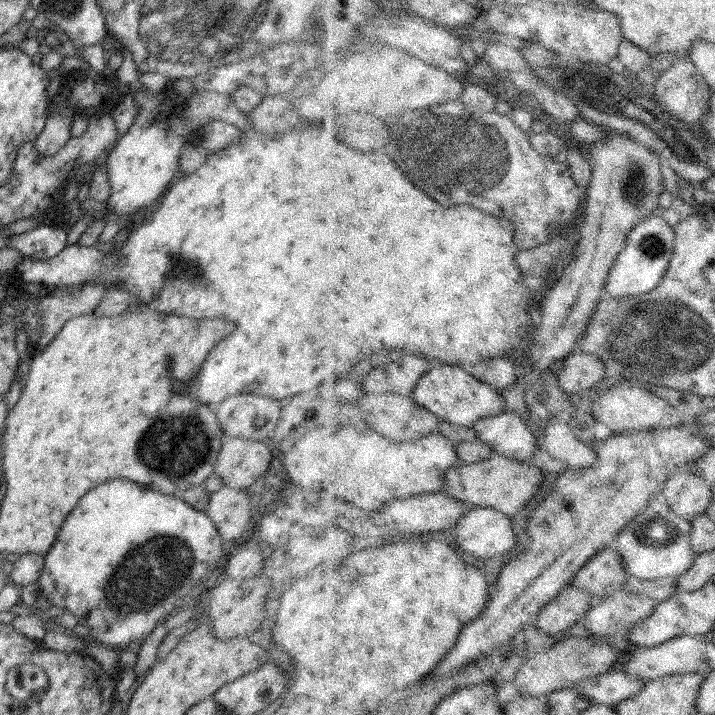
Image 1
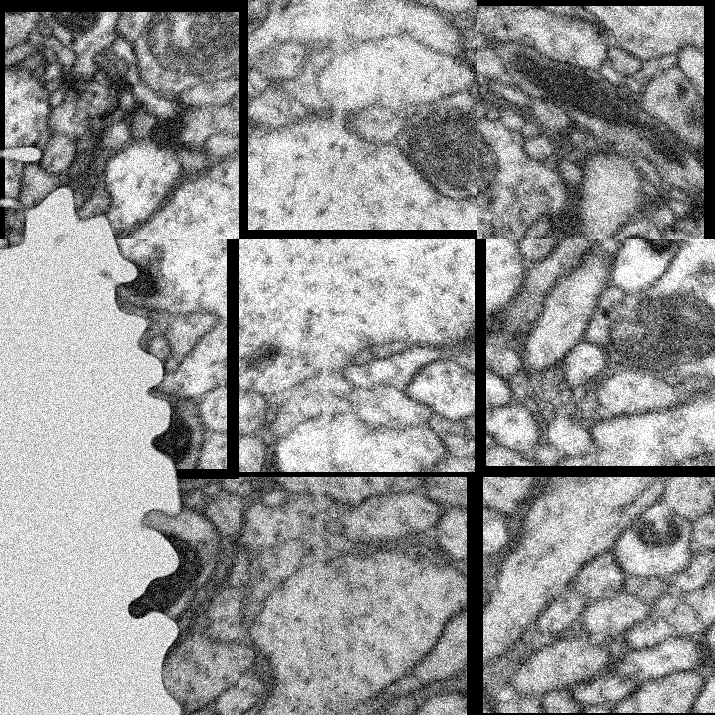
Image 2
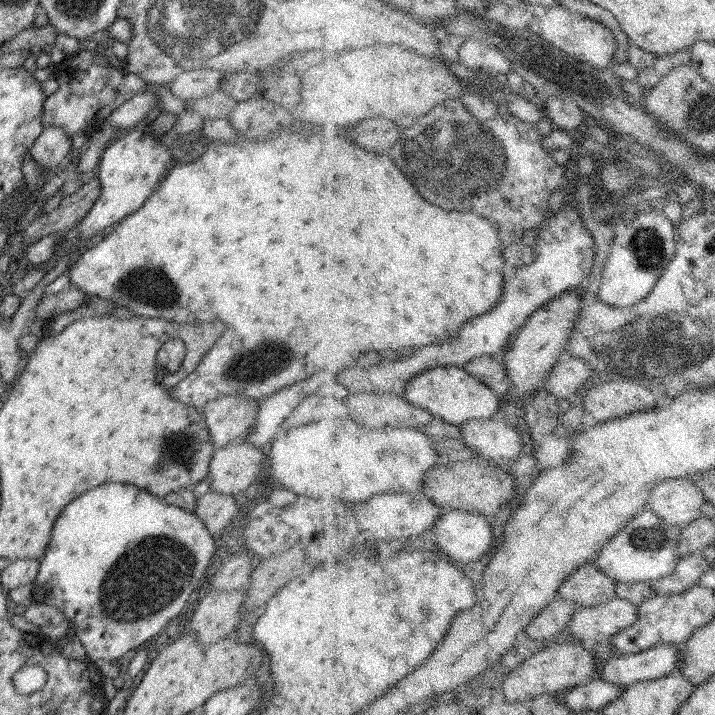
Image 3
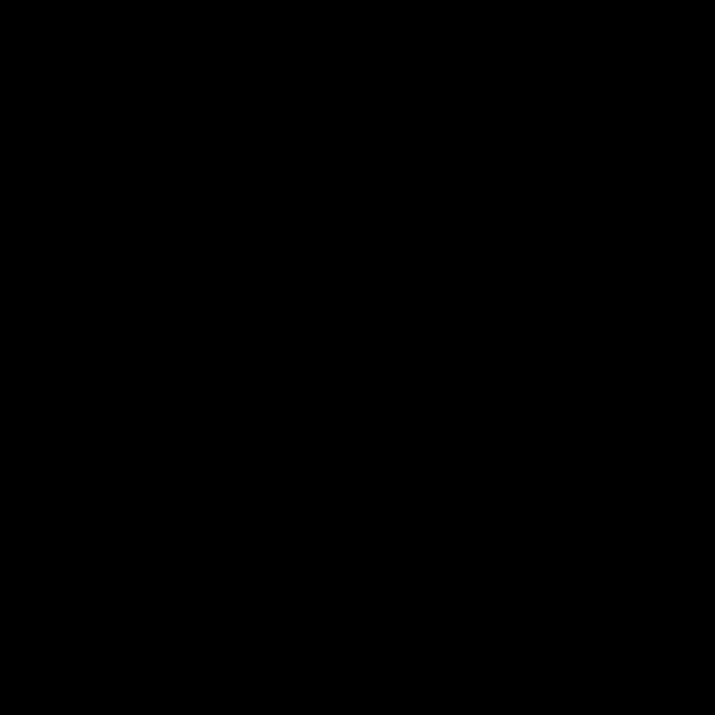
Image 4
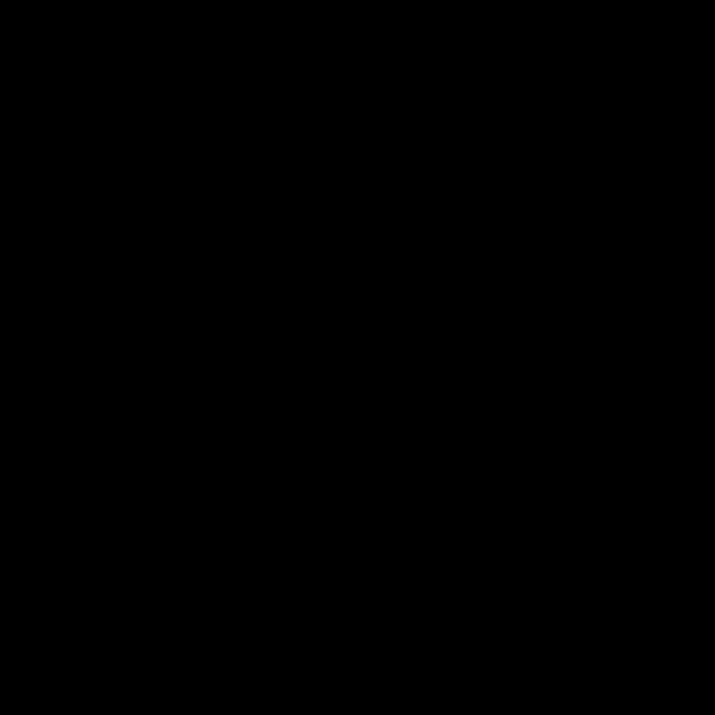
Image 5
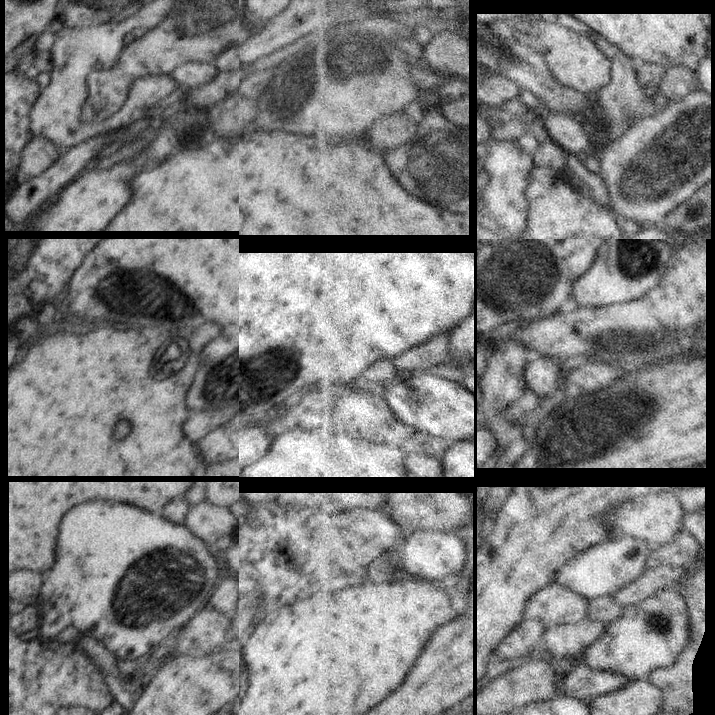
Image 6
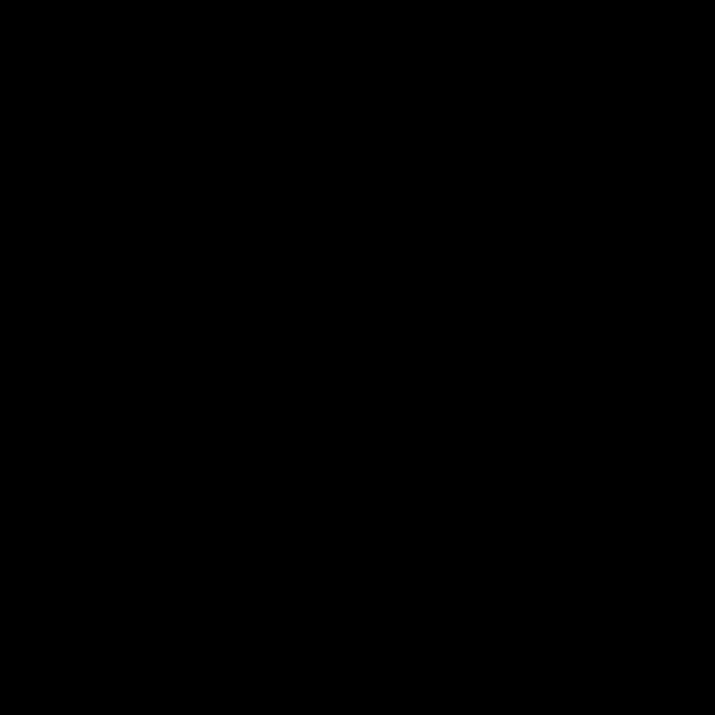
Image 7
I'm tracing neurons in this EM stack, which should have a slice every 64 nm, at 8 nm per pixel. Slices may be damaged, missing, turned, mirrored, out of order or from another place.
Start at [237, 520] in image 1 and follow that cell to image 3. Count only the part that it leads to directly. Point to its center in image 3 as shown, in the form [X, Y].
[219, 512]

